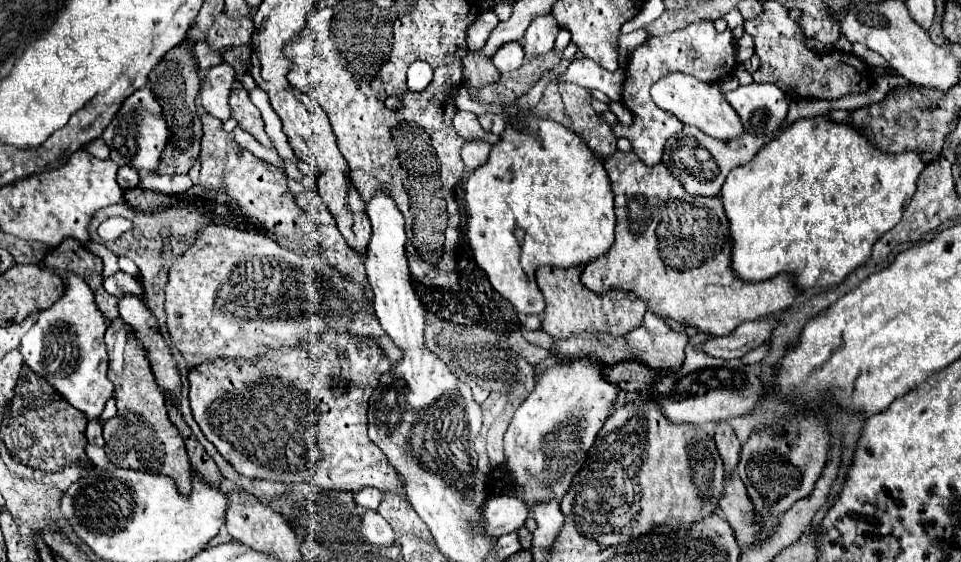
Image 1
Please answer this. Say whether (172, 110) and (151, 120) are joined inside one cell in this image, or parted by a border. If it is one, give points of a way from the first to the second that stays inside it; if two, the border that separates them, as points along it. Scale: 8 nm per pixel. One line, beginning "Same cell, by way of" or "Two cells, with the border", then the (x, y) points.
Two cells, with the border (147, 86), (153, 92), (157, 103), (161, 106), (162, 116), (165, 118), (169, 130), (168, 142), (161, 153), (160, 161), (153, 173)

